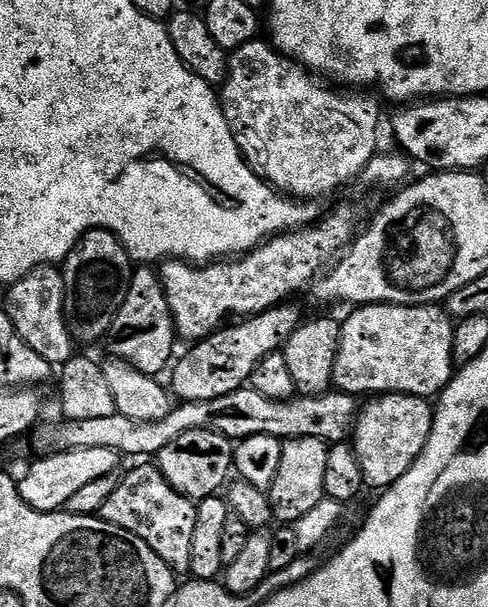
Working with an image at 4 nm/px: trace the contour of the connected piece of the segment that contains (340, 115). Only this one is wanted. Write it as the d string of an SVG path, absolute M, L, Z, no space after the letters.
M257 37L253 39L252 42L242 45L237 51L233 51L229 54L228 76L226 76L218 91L220 108L226 117L226 125L230 125L230 133L234 133L234 141L238 145L240 152L244 154L244 160L250 165L252 172L255 173L259 179L263 179L269 187L297 201L319 200L319 195L328 195L331 191L336 191L339 187L344 187L351 179L359 180L361 176L363 176L364 170L370 165L372 158L378 154L379 147L376 146L380 143L381 100L377 98L375 94L361 93L356 89L341 90L342 93L339 95L339 93L336 92L339 90L337 90L335 86L313 77L307 67L303 67L300 63L294 62L293 59L287 59L272 46L271 42L264 40L263 43L262 39L263 38Z

